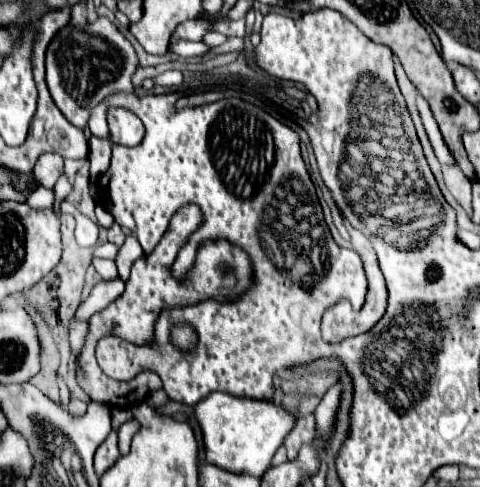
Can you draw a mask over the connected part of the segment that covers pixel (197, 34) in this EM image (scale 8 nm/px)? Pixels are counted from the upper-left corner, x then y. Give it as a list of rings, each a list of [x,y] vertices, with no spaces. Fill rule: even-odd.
[[[202,20],[182,22],[182,24],[178,24],[178,28],[174,30],[174,34],[172,34],[172,38],[170,38],[170,46],[176,44],[176,42],[180,42],[180,40],[202,40],[202,36],[204,36],[208,30],[214,30],[212,24],[202,22]]]

